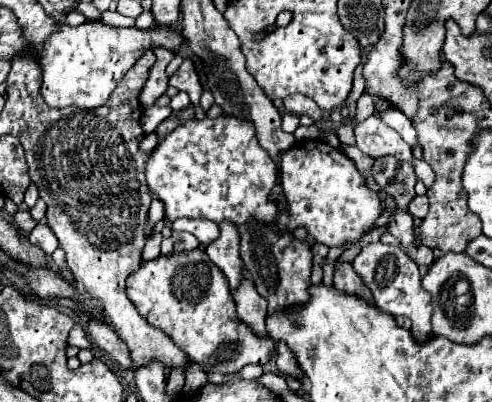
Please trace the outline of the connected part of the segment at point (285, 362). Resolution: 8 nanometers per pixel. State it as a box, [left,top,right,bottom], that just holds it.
[276,343,304,379]

